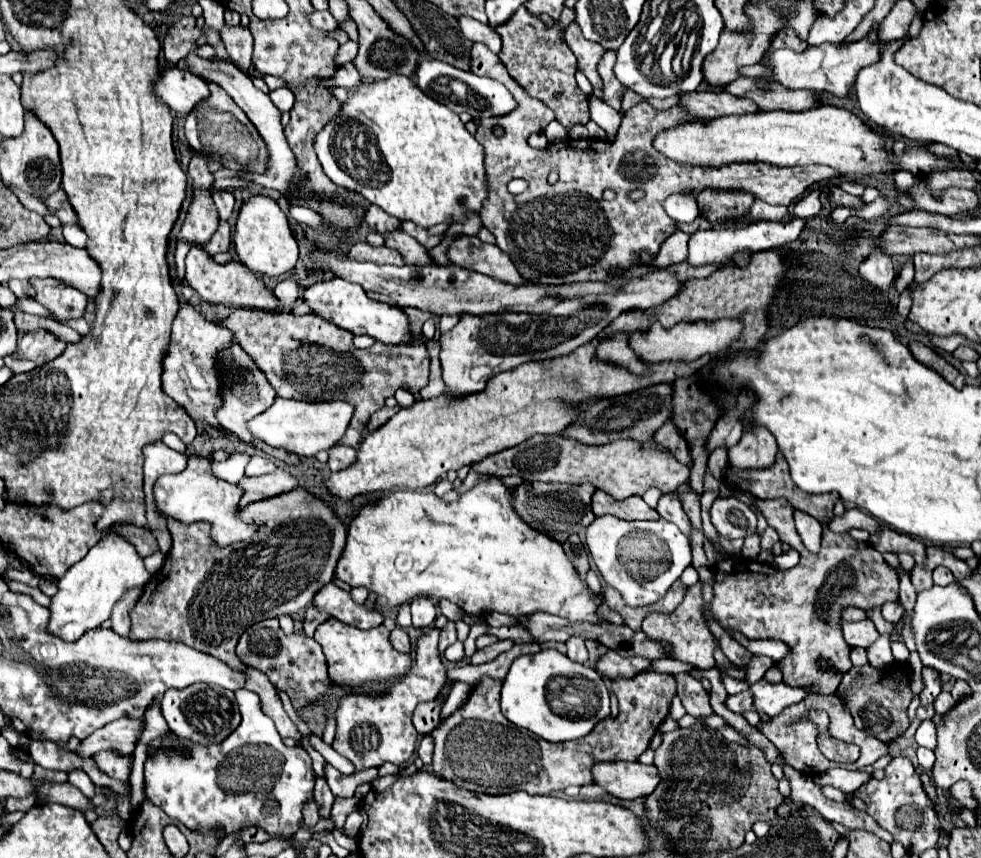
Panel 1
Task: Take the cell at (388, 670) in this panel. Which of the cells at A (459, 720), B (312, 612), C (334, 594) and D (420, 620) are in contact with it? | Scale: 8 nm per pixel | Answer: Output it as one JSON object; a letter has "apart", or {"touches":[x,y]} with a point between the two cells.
{"A":"apart","B":{"touches":[319,625]},"C":{"touches":[355,625]},"D":"apart"}

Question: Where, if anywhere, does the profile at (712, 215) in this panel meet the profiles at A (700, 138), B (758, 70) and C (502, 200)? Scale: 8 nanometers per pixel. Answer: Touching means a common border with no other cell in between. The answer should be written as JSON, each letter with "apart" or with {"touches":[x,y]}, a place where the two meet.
{"A":"apart","B":"apart","C":{"touches":[729,188]}}

